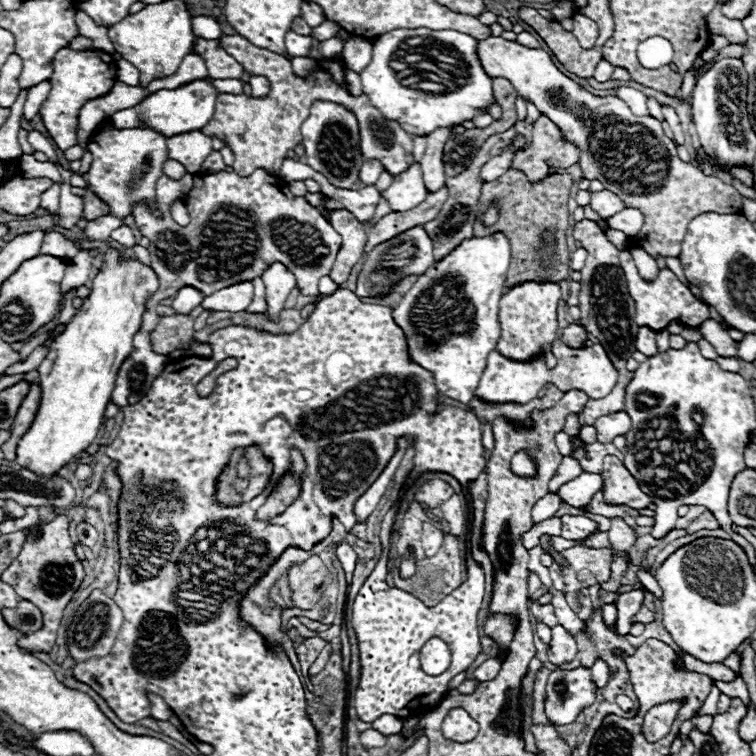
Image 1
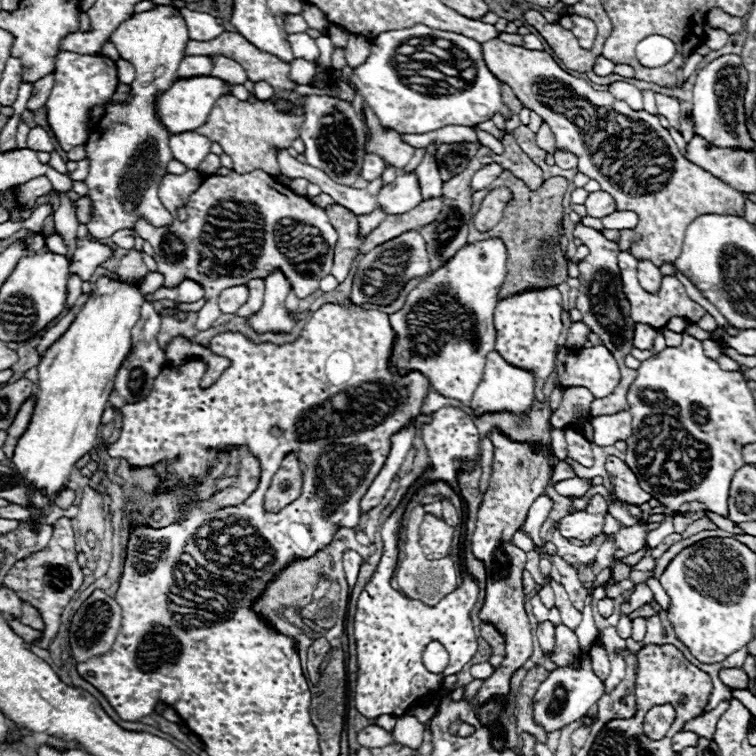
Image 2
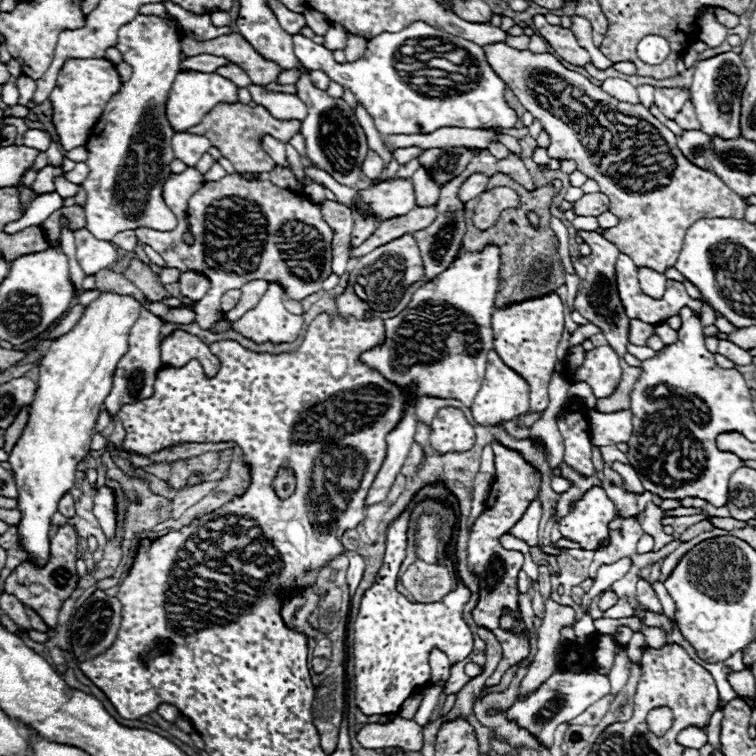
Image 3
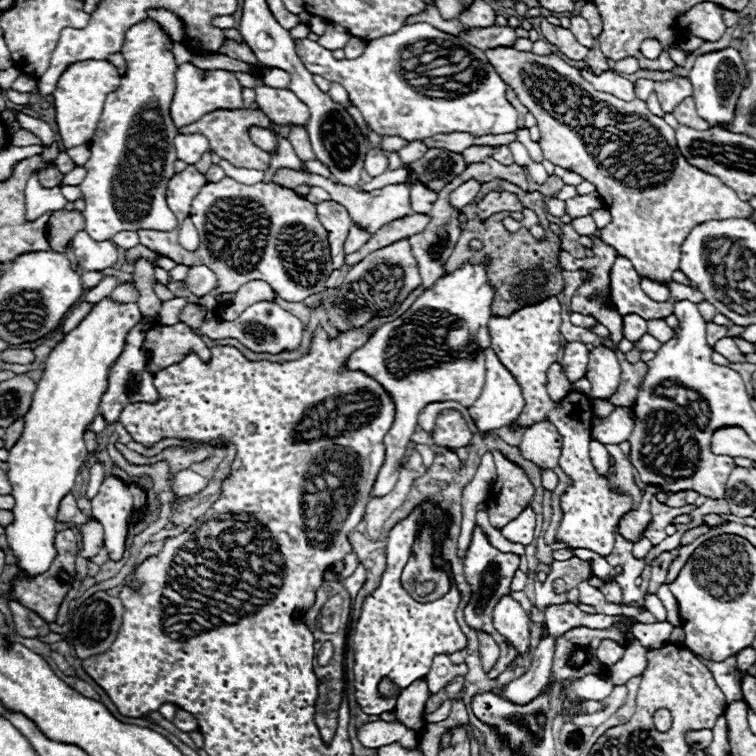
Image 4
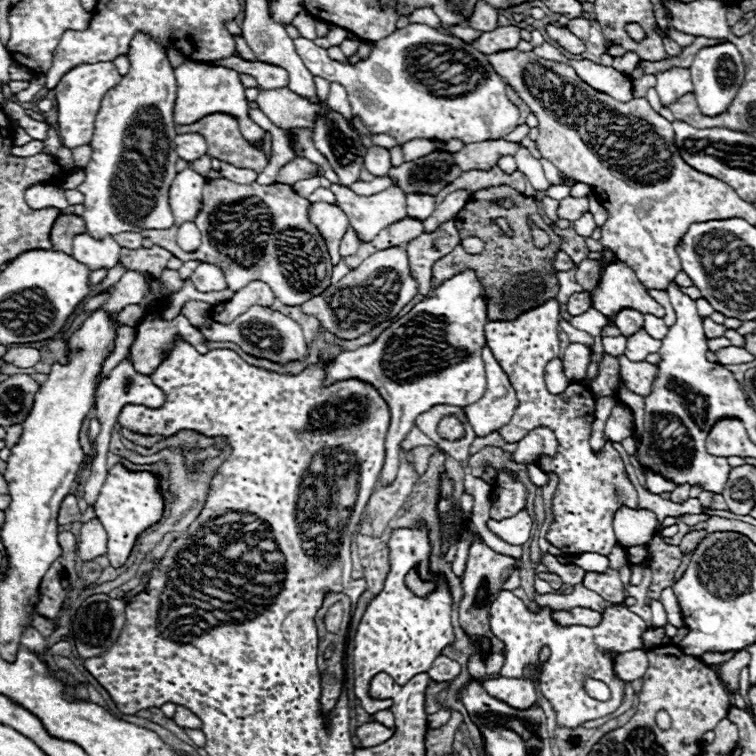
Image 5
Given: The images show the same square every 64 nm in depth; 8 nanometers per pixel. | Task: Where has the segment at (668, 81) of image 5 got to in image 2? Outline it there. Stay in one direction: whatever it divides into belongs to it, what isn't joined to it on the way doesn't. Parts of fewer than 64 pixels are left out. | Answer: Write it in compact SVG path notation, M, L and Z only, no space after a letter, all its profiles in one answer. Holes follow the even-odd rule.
M656 94L656 104L658 104L658 112L670 122L670 126L680 132L680 106L678 106L678 100Z

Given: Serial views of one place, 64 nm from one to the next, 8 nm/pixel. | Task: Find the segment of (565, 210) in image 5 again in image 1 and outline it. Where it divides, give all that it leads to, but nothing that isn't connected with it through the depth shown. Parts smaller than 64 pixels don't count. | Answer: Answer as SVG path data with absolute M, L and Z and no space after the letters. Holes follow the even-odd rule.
M602 190L602 192L592 192L590 208L592 208L592 210L596 210L602 218L610 218L610 216L614 216L616 212L624 210L626 206L622 204L622 200L620 200L614 192Z

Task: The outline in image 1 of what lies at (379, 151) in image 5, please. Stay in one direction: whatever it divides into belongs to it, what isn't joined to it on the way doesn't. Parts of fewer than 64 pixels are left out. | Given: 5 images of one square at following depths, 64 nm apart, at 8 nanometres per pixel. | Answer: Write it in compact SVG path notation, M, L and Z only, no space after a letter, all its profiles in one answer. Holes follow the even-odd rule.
M366 160L362 164L362 168L360 168L358 178L368 186L368 184L374 184L382 172L384 172L384 168L382 168L382 164L378 160Z

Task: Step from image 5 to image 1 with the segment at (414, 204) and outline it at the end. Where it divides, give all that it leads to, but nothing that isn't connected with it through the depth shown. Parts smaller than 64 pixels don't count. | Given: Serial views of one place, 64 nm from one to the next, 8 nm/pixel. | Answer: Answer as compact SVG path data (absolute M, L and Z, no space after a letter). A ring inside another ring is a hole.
M436 128L428 134L428 146L426 154L420 160L424 182L430 192L436 192L440 186L444 186L444 144L452 138L452 128Z

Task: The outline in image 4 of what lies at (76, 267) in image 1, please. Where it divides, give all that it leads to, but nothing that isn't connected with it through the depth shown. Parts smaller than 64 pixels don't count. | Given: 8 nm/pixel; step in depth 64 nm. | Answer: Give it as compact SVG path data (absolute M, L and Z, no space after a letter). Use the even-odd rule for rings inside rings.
M80 230L74 234L72 246L74 246L74 254L76 254L78 264L88 272L100 272L104 268L114 266L118 260L118 248L112 240L96 242L88 236L86 230ZM108 250L110 250L110 254L108 254Z

